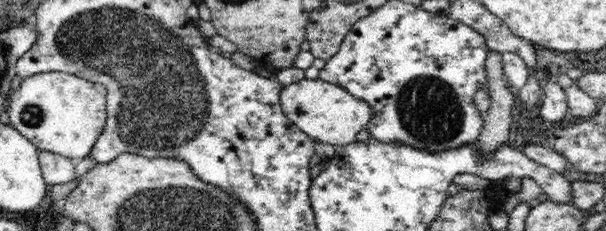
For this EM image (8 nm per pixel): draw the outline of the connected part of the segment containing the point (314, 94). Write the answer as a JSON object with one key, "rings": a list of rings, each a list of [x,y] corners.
{"rings":[[[303,79],[283,86],[280,95],[283,114],[300,130],[316,142],[343,147],[355,141],[355,136],[364,129],[371,118],[367,103],[351,96],[344,88],[323,80]]]}

